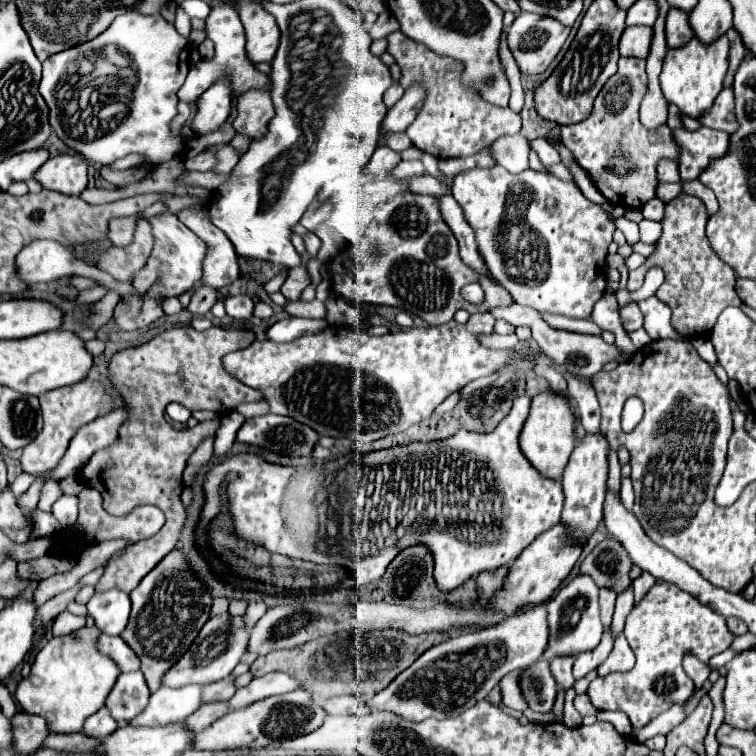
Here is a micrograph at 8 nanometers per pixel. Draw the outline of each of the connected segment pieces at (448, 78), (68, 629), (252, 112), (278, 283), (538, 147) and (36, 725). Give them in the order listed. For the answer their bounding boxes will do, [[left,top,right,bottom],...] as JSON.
[[387,30,521,158],[51,612,85,636],[233,88,275,138],[264,268,288,294],[531,138,561,166],[11,712,51,752]]

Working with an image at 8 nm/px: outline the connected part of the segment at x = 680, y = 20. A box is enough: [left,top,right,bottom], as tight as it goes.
[665,8,695,48]

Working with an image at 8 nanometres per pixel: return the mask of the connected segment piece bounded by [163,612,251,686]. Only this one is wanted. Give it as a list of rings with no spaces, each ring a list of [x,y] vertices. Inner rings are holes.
[[[223,612],[215,618],[211,618],[199,632],[199,636],[195,638],[195,642],[191,644],[191,650],[187,650],[187,654],[183,654],[183,658],[179,660],[177,666],[173,666],[173,670],[169,670],[167,678],[163,678],[165,686],[187,686],[187,684],[195,684],[195,682],[217,682],[219,678],[225,678],[227,674],[233,672],[233,668],[241,662],[241,656],[247,652],[247,644],[249,644],[249,628],[245,624],[243,616],[233,616],[229,612]]]

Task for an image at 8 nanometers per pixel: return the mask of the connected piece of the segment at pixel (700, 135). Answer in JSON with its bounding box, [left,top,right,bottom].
[673,128,727,180]

